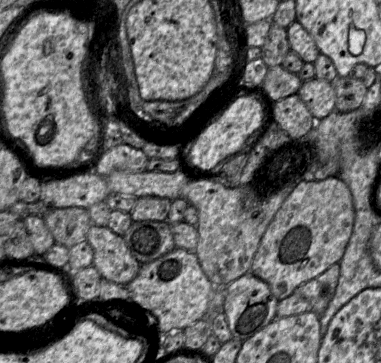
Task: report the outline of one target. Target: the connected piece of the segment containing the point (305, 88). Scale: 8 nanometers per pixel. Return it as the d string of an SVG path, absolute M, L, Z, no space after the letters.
M314 77L302 82L297 94L316 120L322 120L335 110L332 82Z

